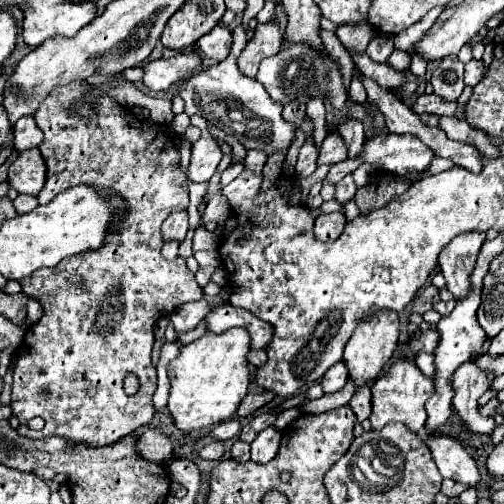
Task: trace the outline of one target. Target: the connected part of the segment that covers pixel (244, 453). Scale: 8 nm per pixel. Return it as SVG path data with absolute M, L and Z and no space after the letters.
M236 441L230 449L232 457L238 461L238 463L246 463L250 461L250 445L248 443L242 443L242 441Z

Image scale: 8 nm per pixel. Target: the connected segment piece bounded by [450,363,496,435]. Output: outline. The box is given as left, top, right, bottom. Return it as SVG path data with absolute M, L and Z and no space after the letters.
M462 363L462 367L458 367L450 377L450 385L454 387L454 409L468 431L490 435L496 429L492 417L482 417L478 413L478 399L488 391L490 383L492 377L474 367L474 363Z

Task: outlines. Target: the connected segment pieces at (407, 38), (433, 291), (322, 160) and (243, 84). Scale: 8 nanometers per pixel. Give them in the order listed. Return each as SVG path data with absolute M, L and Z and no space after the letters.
M436 7L436 9L428 11L428 13L424 15L424 19L420 19L418 23L414 23L414 27L408 27L406 31L398 33L398 35L394 37L394 47L396 47L396 49L400 49L400 51L404 51L404 53L414 51L416 43L418 43L420 39L424 39L426 29L430 29L430 27L432 27L432 23L436 23L436 19L438 19L438 15L440 15L442 11L444 11L444 9Z
M426 285L424 289L420 289L420 293L416 295L416 299L412 303L412 311L424 315L428 309L432 309L432 301L438 293L440 293L440 289L434 287L434 285Z
M330 133L326 135L326 139L322 141L322 147L320 147L320 155L318 155L318 161L316 165L334 165L334 163L340 163L346 159L346 145L340 137L340 133Z
M239 25L233 32L233 43L228 59L186 79L180 87L180 97L186 101L188 115L202 115L208 123L214 123L224 133L234 135L244 145L244 149L248 151L256 149L266 155L282 151L286 155L296 139L294 123L282 117L282 105L270 99L262 83L242 75L236 67L236 60L247 41L246 30Z

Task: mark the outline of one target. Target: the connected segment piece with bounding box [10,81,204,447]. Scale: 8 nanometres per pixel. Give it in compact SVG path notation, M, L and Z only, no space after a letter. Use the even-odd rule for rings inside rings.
M72 81L70 85L56 87L42 101L42 107L38 107L38 111L34 113L38 127L44 131L44 139L38 149L48 167L46 185L42 187L38 201L46 205L48 199L54 199L58 193L86 183L102 189L112 189L124 195L130 205L130 215L120 223L120 227L114 227L114 231L106 239L106 245L100 251L88 251L84 255L64 259L58 263L58 267L34 271L34 275L20 281L28 295L40 295L44 317L26 331L26 339L16 351L10 407L20 421L20 435L32 439L42 439L46 435L62 435L72 441L84 441L88 445L100 447L116 443L120 437L134 433L138 427L144 427L154 419L154 325L164 313L172 313L178 305L188 303L192 299L198 301L204 297L204 293L198 287L194 275L188 271L186 261L182 257L178 257L176 261L166 261L160 255L160 249L164 245L160 233L162 221L170 213L184 211L188 207L188 185L178 169L180 155L176 149L174 133L170 131L170 127L158 125L150 119L132 119L128 109L118 105L110 97L100 99L100 111L96 121L84 121L66 115L68 103L82 97L82 91L86 91L86 81ZM128 371L140 377L140 389L132 397L126 395L122 389L122 379ZM46 389L50 391L48 399L44 397ZM34 417L42 417L46 421L44 429L32 431L28 427L28 421Z

